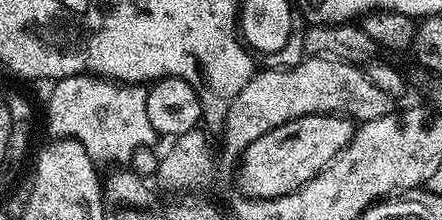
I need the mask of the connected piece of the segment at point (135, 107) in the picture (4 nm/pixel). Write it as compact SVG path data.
M91 74L84 75L69 75L68 78L62 78L57 80L51 87L53 87L48 103L46 105L46 127L49 131L48 135L53 138L63 138L63 139L76 139L84 145L85 151L88 153L91 160L95 163L101 163L101 161L116 161L118 165L124 165L131 162L134 154L144 148L153 148L158 141L157 131L152 128L152 121L148 118L147 109L147 93L148 89L141 84L119 84L110 82L107 78L99 77Z

